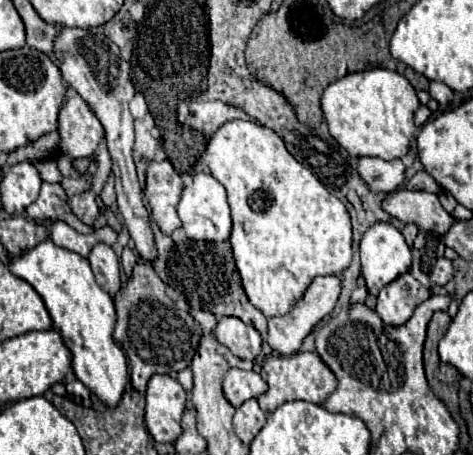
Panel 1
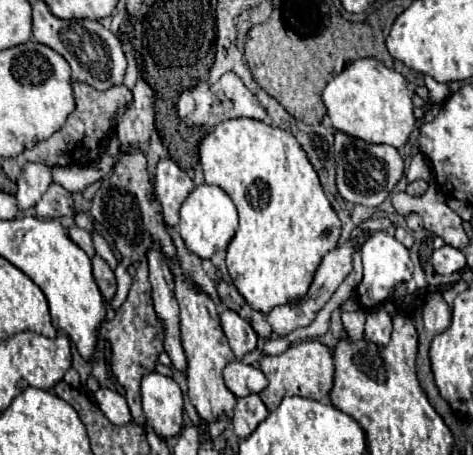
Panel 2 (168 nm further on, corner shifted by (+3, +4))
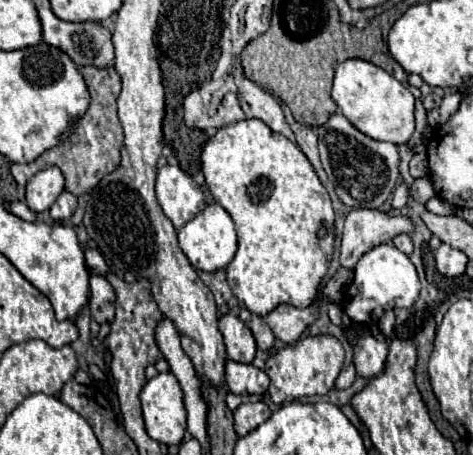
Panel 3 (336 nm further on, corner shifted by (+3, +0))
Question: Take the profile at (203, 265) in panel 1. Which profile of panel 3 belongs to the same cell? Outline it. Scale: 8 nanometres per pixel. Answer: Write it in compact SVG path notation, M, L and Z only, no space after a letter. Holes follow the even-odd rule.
M241 304L239 308L241 308L239 318L241 318L241 320L249 326L249 330L253 332L253 336L255 336L255 340L257 340L257 348L259 348L259 350L269 350L269 348L273 346L273 342L275 342L275 336L273 336L273 332L271 332L271 328L267 326L267 322L265 322L261 316L251 314L243 304Z

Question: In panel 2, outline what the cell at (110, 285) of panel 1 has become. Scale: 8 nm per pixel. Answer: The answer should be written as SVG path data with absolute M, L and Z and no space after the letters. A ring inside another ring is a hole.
M95 256L93 258L93 276L95 276L95 282L97 282L103 298L105 300L113 298L115 296L115 290L117 290L115 274L113 274L113 270L107 266L107 262L101 256Z

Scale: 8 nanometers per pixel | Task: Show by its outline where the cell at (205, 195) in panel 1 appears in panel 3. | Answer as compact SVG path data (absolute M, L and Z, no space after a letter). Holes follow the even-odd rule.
M217 202L207 204L193 220L189 220L179 230L179 246L185 252L185 256L189 258L189 262L197 270L215 272L215 270L225 268L231 262L231 258L235 256L235 252L237 252L237 232L235 232L231 216Z

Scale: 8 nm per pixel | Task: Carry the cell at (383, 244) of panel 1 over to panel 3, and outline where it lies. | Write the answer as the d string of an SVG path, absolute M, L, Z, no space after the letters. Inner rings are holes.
M379 244L365 252L357 262L355 278L345 298L345 312L353 322L373 324L385 310L393 310L395 306L411 308L419 296L419 290L421 284L409 256L399 252L393 244Z

